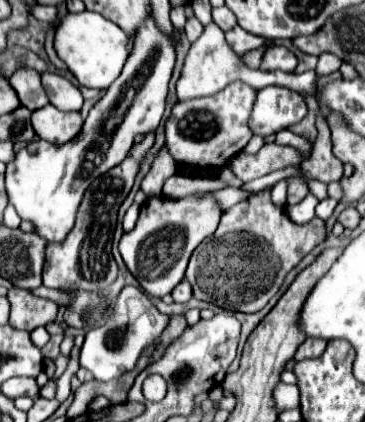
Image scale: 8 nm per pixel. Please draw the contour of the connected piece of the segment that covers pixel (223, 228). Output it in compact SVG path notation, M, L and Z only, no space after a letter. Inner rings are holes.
M265 188L221 214L217 232L195 248L185 278L191 282L197 300L225 310L255 314L275 296L287 272L321 244L323 238L323 220L315 218L303 226L291 222L285 208L273 204L271 190Z

